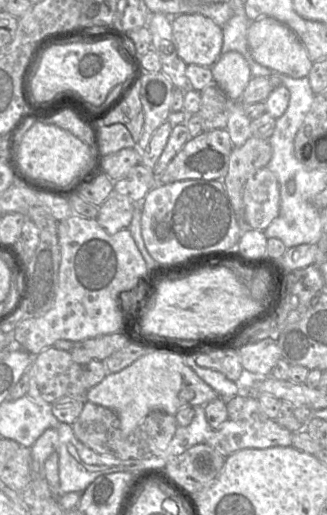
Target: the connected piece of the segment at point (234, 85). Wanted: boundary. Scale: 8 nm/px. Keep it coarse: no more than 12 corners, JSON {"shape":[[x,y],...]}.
{"shape":[[237,51],[221,54],[213,80],[234,102],[253,78]]}

